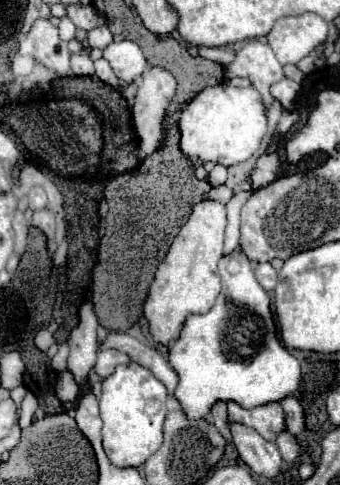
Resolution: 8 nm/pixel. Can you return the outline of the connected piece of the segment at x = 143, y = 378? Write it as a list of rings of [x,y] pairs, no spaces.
[[[132,362],[116,368],[116,372],[102,382],[100,416],[102,416],[102,442],[106,456],[118,468],[140,468],[162,444],[162,424],[166,416],[168,392],[160,380],[144,366]]]

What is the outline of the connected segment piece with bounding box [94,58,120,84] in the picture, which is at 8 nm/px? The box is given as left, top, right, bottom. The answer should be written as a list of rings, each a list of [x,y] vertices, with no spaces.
[[[104,58],[96,60],[96,62],[94,62],[94,68],[96,68],[96,76],[98,76],[104,84],[120,84],[120,80],[116,78],[116,74],[112,72],[110,64],[108,64]]]

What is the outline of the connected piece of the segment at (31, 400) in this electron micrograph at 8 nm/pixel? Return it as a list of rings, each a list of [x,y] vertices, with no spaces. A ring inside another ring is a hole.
[[[28,392],[28,394],[24,396],[20,408],[22,408],[22,410],[20,410],[20,428],[24,430],[24,428],[28,428],[28,426],[32,424],[32,416],[34,416],[34,412],[36,412],[36,408],[38,408],[36,396]]]

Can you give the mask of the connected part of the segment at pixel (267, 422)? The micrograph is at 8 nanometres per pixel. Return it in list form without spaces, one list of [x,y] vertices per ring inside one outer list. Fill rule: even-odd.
[[[228,402],[228,418],[232,422],[240,422],[244,426],[254,428],[266,440],[276,440],[276,436],[284,430],[284,412],[280,412],[278,402],[268,402],[258,408],[242,408],[236,402]]]

